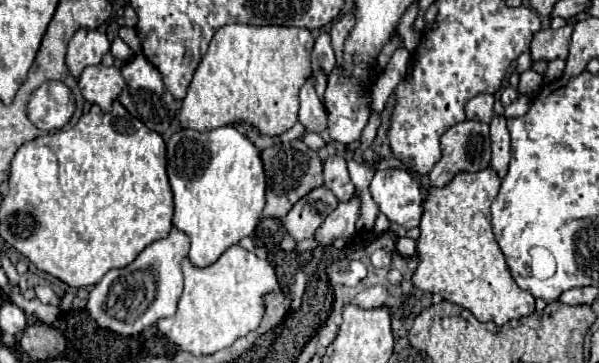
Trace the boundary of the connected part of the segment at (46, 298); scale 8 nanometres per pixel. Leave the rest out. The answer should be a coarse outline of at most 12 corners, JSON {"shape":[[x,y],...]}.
{"shape":[[35,286],[43,304],[59,304],[59,296],[49,286]]}

